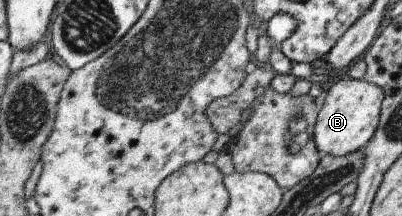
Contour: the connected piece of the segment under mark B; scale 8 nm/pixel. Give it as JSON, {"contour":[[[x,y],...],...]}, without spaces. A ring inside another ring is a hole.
{"contour":[[[344,76],[326,89],[317,109],[313,141],[320,155],[344,156],[363,149],[374,135],[384,95],[380,87]]]}

